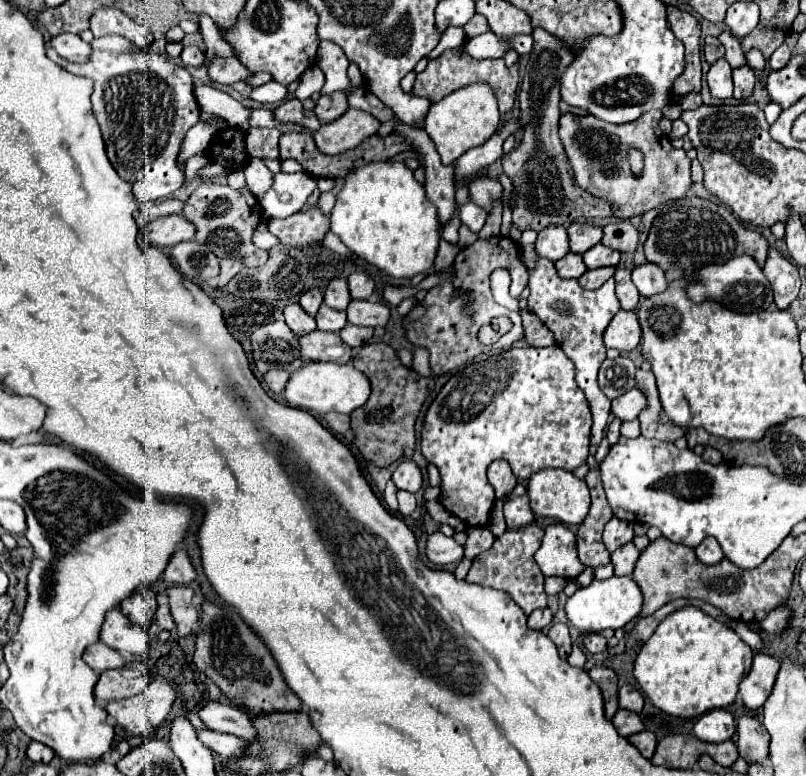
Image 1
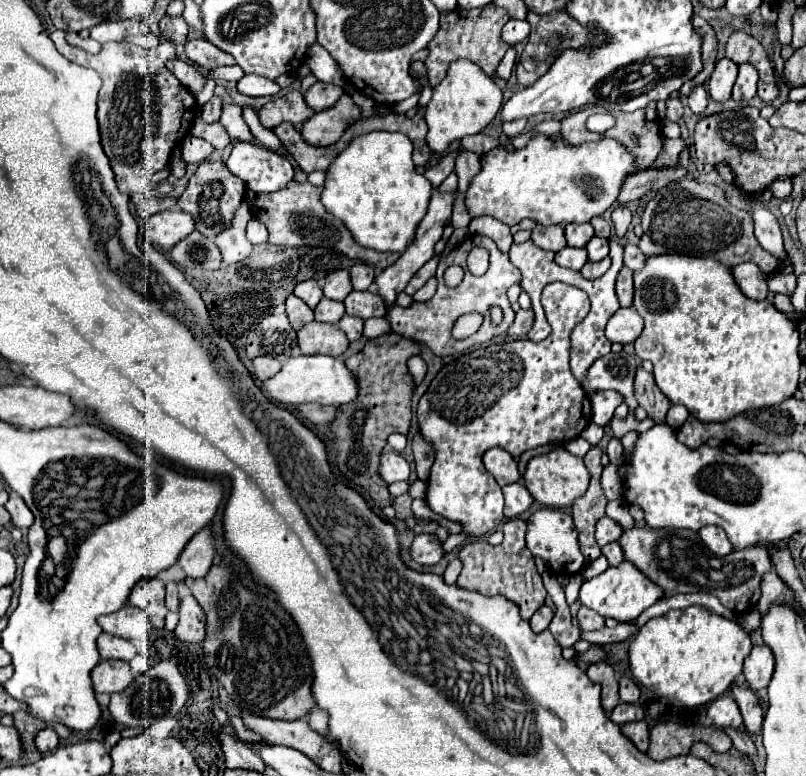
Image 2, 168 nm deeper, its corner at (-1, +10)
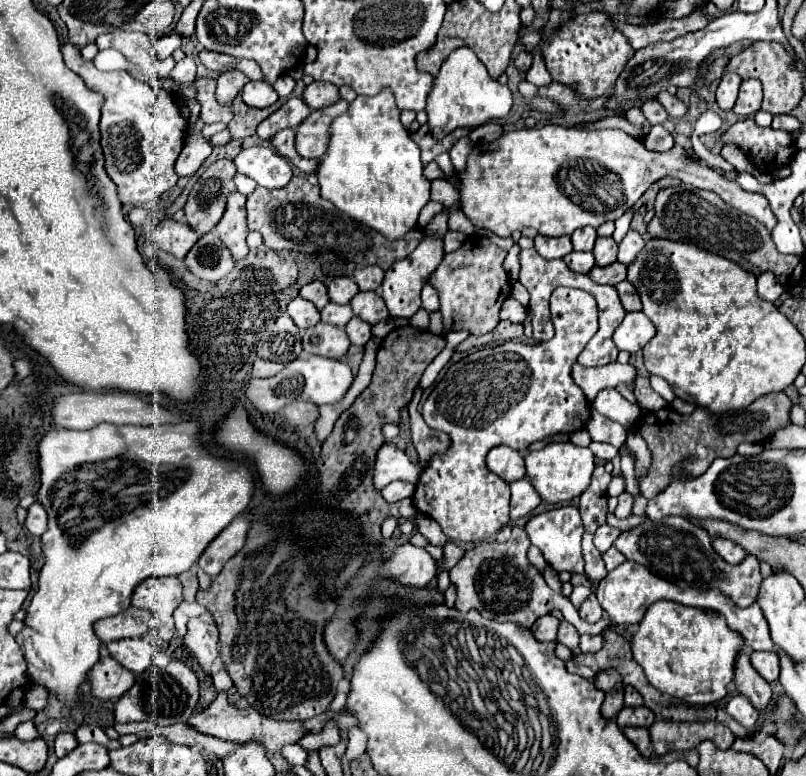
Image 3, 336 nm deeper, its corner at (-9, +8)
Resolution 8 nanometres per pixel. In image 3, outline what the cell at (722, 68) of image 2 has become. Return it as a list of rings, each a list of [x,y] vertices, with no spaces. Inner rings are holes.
[[[724,72],[718,88],[716,88],[716,102],[722,110],[732,110],[736,96],[738,96],[738,88],[740,88],[742,78],[738,74],[732,72]]]

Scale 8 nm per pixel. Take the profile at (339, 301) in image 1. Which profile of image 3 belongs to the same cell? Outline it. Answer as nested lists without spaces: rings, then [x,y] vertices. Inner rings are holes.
[[[348,276],[334,278],[328,286],[328,298],[334,304],[348,304],[352,300],[352,296],[356,296],[356,292],[358,292],[358,286]]]

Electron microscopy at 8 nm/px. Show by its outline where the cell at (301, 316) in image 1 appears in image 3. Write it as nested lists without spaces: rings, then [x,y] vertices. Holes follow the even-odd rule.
[[[296,296],[290,304],[288,304],[288,314],[294,320],[294,324],[300,330],[306,330],[310,326],[316,326],[320,322],[320,312],[316,310],[316,306],[300,296]]]

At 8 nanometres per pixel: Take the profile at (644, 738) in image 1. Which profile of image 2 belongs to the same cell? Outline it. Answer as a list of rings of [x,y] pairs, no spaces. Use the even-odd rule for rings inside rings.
[[[632,722],[632,724],[622,724],[622,734],[632,740],[632,744],[640,750],[646,752],[650,744],[650,730],[646,722]]]

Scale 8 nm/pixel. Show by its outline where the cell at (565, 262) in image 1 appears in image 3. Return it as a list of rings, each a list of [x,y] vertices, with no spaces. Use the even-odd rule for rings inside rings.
[[[570,252],[562,260],[568,264],[572,272],[580,272],[580,274],[588,274],[596,264],[592,252]]]

